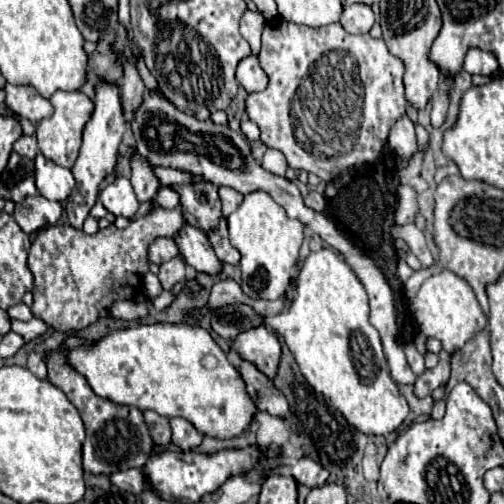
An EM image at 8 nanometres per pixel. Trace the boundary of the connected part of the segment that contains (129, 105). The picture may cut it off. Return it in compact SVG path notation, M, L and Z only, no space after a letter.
M127 56L125 74L123 74L121 84L119 84L119 96L123 100L123 112L133 114L135 108L139 108L139 104L143 102L143 94L145 94L145 84L143 84L141 76L137 74L135 62Z

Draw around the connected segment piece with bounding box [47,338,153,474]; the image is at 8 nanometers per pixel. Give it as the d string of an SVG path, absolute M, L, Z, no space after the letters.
M67 338L67 342L59 350L51 352L47 360L47 370L49 370L47 380L59 390L63 390L63 394L69 398L69 402L79 410L83 418L83 424L87 430L87 440L83 444L83 468L93 474L111 474L113 470L143 468L143 464L153 452L153 440L149 436L141 410L131 408L131 406L113 404L111 400L99 398L91 390L87 380L81 374L77 374L65 360L65 350L79 346L83 342L85 340L81 338Z

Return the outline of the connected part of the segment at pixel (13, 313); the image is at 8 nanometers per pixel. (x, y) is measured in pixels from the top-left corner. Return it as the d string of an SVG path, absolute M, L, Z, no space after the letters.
M15 304L15 306L11 306L9 310L7 310L7 314L11 316L11 318L15 318L15 320L31 320L33 318L33 314L31 314L31 310L29 310L29 306L27 304Z

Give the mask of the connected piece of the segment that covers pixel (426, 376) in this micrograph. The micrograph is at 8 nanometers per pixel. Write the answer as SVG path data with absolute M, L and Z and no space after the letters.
M445 350L439 352L439 364L431 370L425 370L415 382L415 394L419 398L429 396L435 388L447 384L449 380L449 354Z

